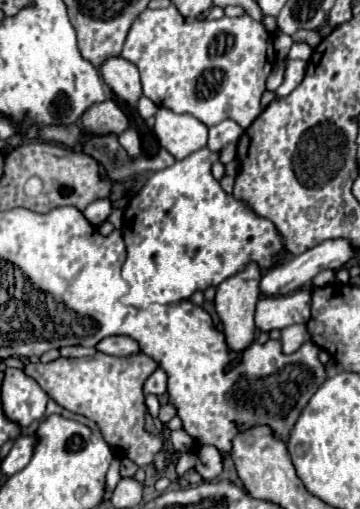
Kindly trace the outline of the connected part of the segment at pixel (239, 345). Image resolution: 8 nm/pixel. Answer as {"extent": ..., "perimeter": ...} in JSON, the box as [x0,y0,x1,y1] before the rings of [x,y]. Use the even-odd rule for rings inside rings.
{"extent":[216,263,262,349],"perimeter":[[[248,263],[242,271],[238,271],[236,275],[228,277],[226,281],[222,281],[216,287],[216,313],[220,315],[222,323],[224,323],[224,333],[228,339],[228,345],[232,349],[244,349],[248,347],[250,341],[254,341],[254,307],[256,301],[260,299],[260,279],[262,279],[262,269],[258,267],[258,263]]]}

